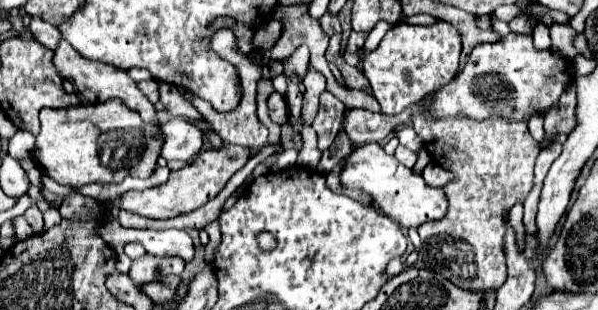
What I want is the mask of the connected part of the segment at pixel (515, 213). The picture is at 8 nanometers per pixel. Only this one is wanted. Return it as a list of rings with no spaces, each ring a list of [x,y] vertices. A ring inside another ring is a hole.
[[[516,204],[516,206],[510,210],[508,220],[510,220],[510,226],[512,226],[514,232],[516,232],[516,246],[520,246],[520,250],[524,250],[526,230],[524,230],[524,224],[522,224],[522,206],[520,206],[520,204]]]

